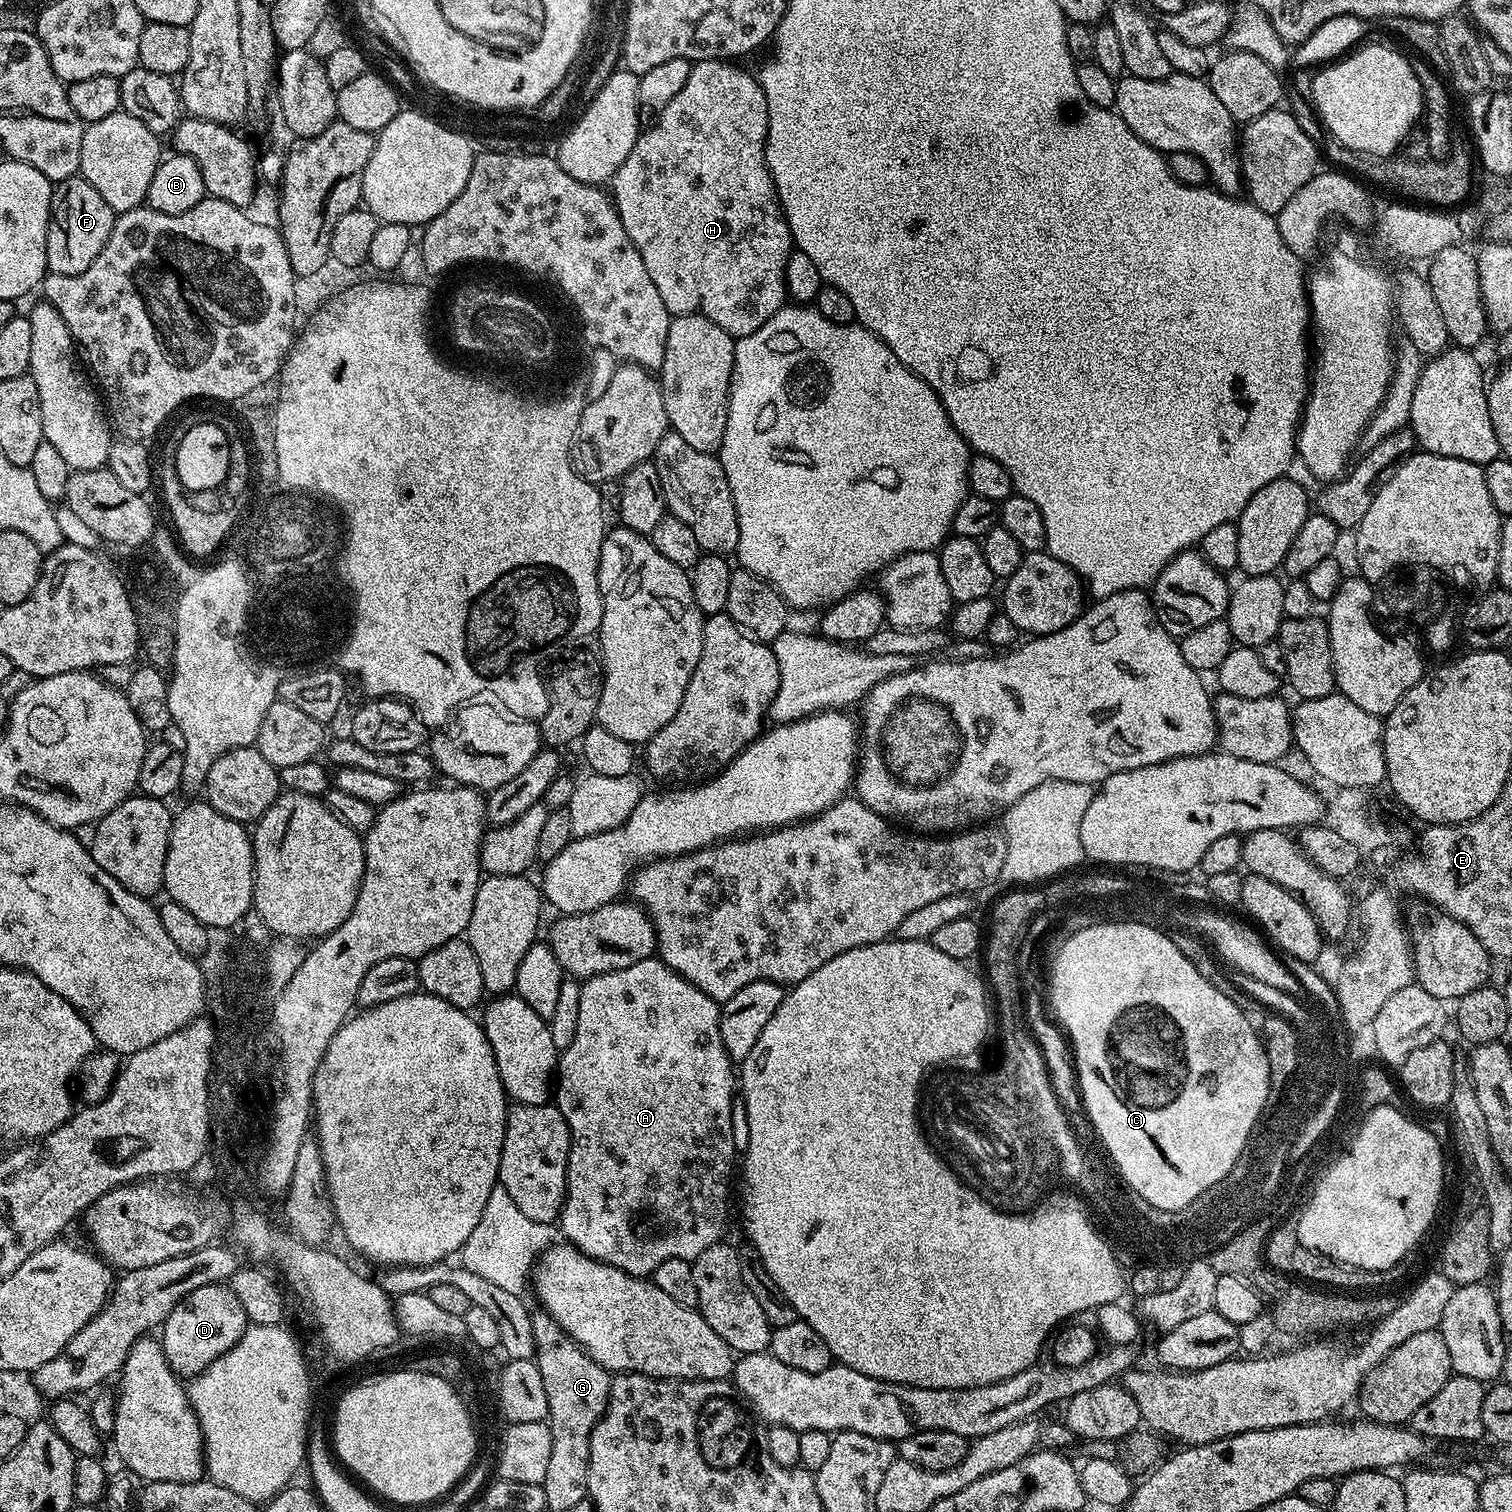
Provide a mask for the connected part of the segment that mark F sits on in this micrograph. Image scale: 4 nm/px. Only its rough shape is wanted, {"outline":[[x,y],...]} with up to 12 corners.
{"outline":[[77,174],[52,194],[46,262],[77,276],[117,213]]}

